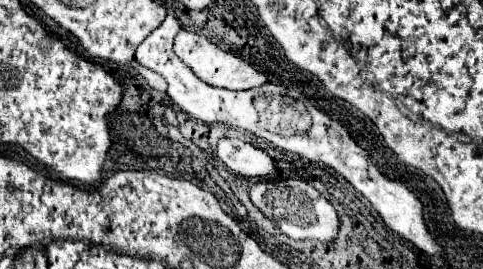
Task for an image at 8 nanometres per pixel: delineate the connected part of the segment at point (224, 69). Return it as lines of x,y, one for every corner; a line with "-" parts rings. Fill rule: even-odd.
179,31
175,37
173,49
175,49
177,57
181,57
181,61
185,65
189,65
189,69
199,79
203,79
205,83
209,83
213,87
225,87
225,89
239,91
239,89
253,89
253,87
267,83
267,77
261,71
255,71
247,61
243,61
241,57
237,57
229,51
223,51
221,47
217,47
215,43
211,43
209,39
197,35
193,31

